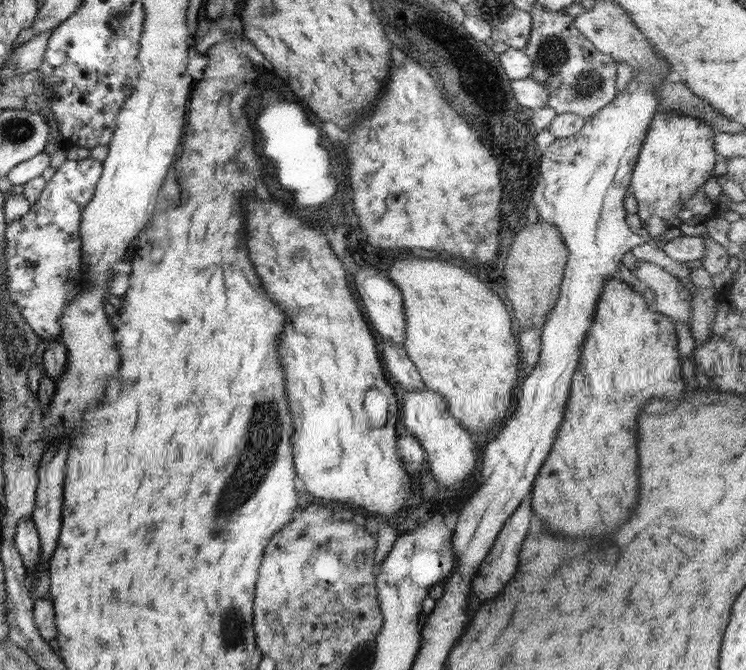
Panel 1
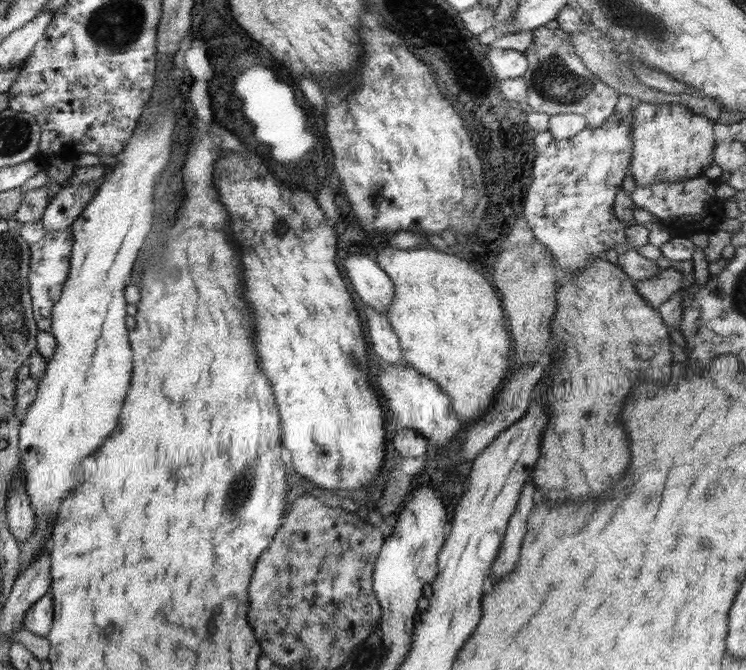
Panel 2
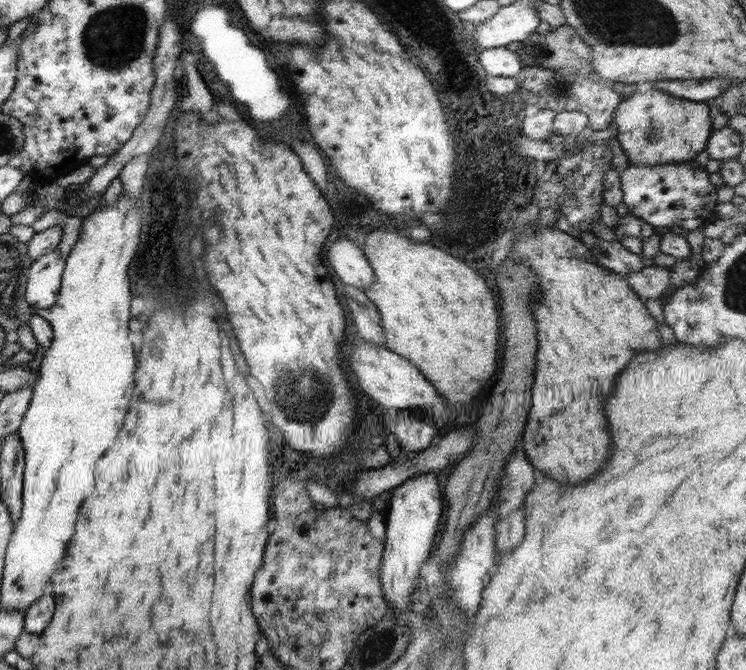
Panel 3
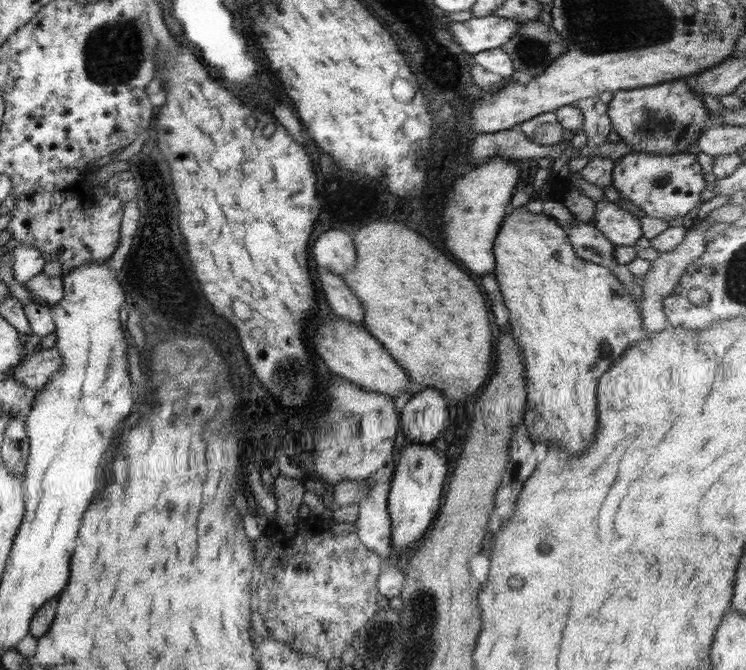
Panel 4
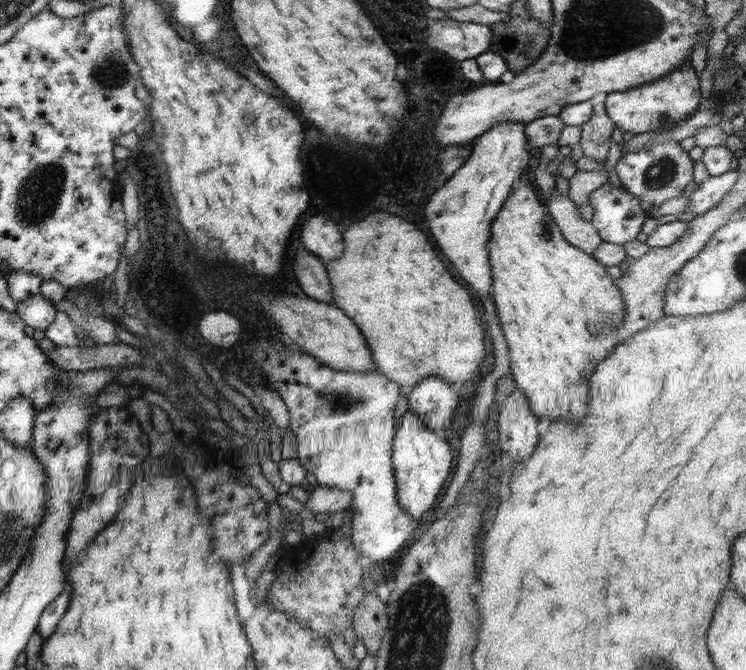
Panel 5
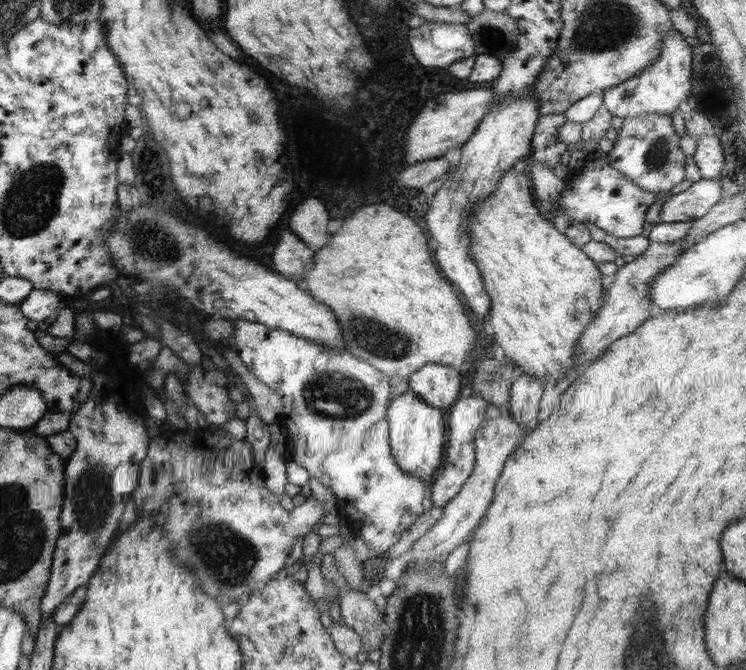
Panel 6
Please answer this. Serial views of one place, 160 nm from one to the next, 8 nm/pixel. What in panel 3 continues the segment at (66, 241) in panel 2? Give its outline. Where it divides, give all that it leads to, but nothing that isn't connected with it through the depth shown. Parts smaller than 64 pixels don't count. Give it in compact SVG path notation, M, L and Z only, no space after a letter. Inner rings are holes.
M60 249L42 253L30 266L25 288L25 299L36 309L49 309L56 302L65 259L60 256Z

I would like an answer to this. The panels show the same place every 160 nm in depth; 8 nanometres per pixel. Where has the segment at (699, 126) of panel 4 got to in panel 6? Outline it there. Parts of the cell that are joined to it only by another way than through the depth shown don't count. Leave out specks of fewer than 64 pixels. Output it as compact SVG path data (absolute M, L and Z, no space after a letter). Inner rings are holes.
M671 30L663 36L659 57L643 71L617 86L602 92L603 106L610 115L620 118L644 117L644 115L670 115L680 107L680 103L688 101L692 93L693 50L692 42L684 38L678 31Z

